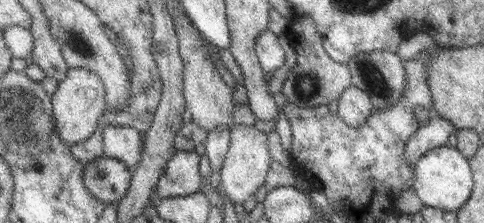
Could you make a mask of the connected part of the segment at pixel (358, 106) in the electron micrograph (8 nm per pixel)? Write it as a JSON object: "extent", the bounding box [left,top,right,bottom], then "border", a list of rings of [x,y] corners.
{"extent":[334,85,375,127],"border":[[[352,85],[342,90],[336,103],[334,113],[350,127],[362,125],[362,122],[375,111],[368,94]]]}

